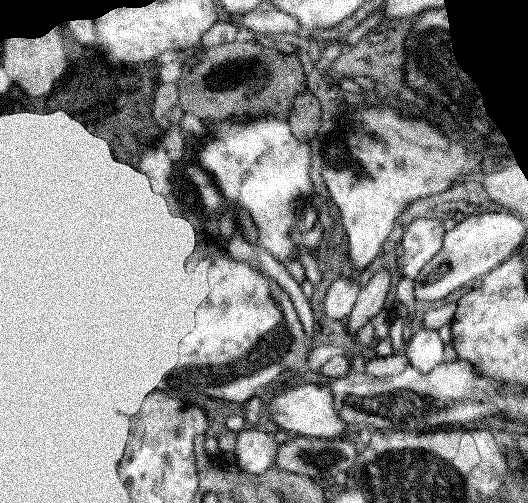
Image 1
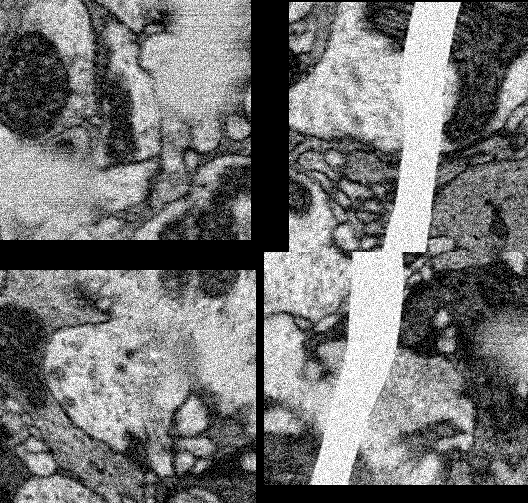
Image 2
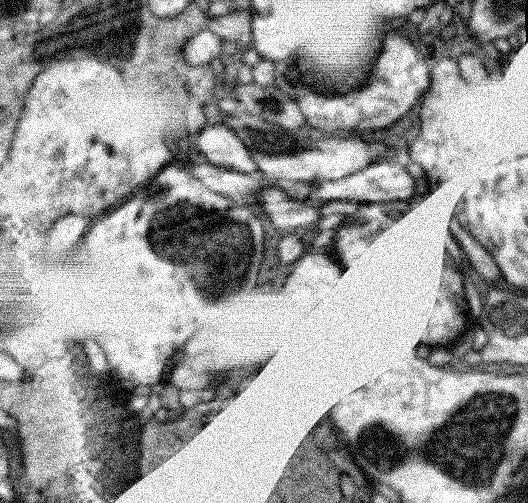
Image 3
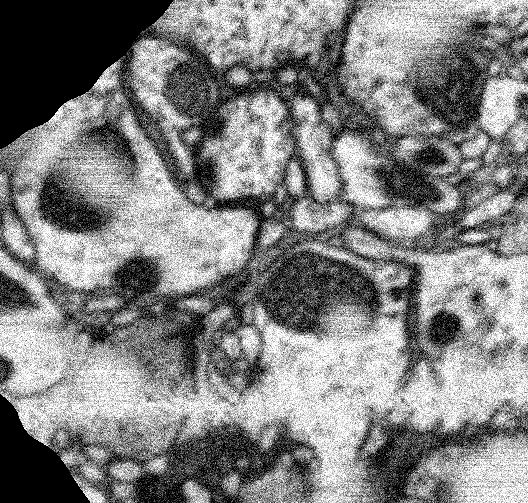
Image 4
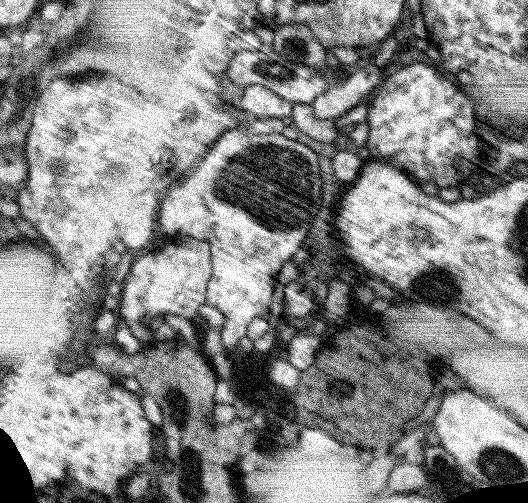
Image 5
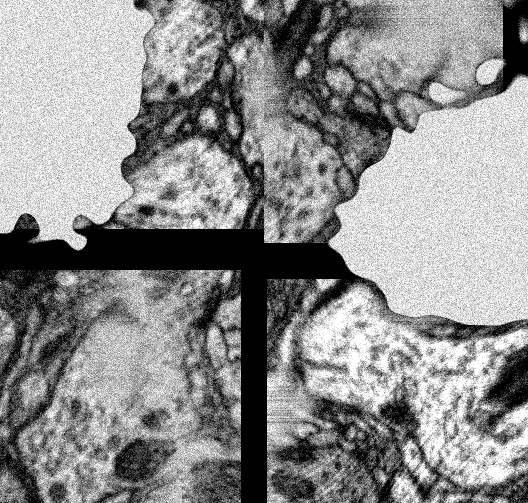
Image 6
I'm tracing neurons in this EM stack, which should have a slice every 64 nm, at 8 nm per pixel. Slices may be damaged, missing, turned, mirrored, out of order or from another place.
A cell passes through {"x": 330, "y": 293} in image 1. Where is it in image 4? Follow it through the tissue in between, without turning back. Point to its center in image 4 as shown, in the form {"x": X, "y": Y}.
{"x": 270, "y": 232}

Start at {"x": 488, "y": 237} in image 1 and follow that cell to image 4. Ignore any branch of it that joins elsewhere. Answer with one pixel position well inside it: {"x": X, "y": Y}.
{"x": 152, "y": 59}

